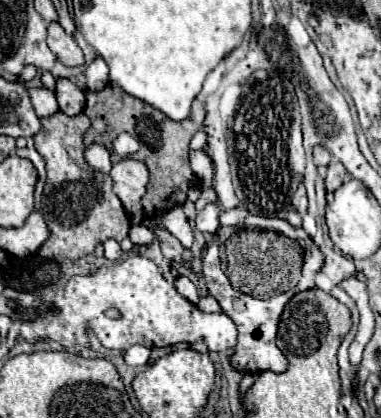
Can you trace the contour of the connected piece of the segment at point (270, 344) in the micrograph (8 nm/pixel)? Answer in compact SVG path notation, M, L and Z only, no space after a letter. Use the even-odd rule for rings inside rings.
M259 218L255 226L243 224L221 228L211 238L211 242L207 242L207 246L201 250L201 258L201 270L205 274L209 294L217 298L223 312L235 322L239 330L231 364L241 372L251 374L259 374L265 370L285 372L287 358L275 344L277 326L281 320L281 312L289 304L291 296L295 292L315 288L315 276L323 266L323 254L319 252L319 248L303 230L287 232L279 220ZM291 248L299 252L291 252L289 256Z

